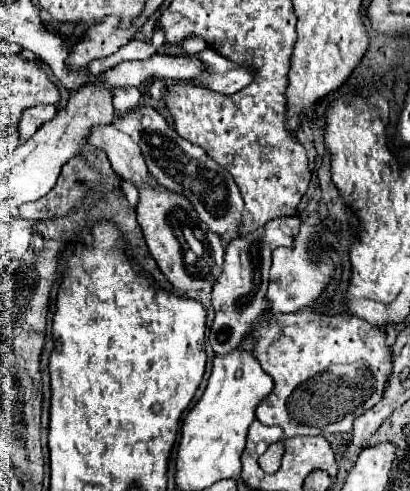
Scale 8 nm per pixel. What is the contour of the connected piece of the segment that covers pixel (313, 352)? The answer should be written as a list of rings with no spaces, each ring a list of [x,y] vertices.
[[[300,310],[296,314],[280,314],[276,320],[260,326],[256,332],[256,346],[244,344],[260,360],[264,372],[274,378],[272,394],[256,408],[256,418],[264,424],[284,428],[286,436],[316,436],[316,434],[350,434],[354,420],[384,398],[386,384],[392,376],[392,348],[386,344],[386,330],[354,314],[318,314]]]

